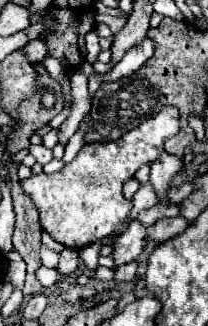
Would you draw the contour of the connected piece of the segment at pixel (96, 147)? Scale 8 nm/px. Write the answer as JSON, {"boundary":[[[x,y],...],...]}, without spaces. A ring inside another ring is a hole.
{"boundary":[[[164,106],[154,118],[142,122],[116,142],[84,144],[70,164],[60,172],[38,174],[22,180],[24,192],[36,200],[42,228],[68,248],[84,248],[90,242],[114,236],[128,228],[132,202],[122,196],[122,184],[136,174],[142,164],[152,164],[164,152],[164,140],[178,134],[178,110]]]}

